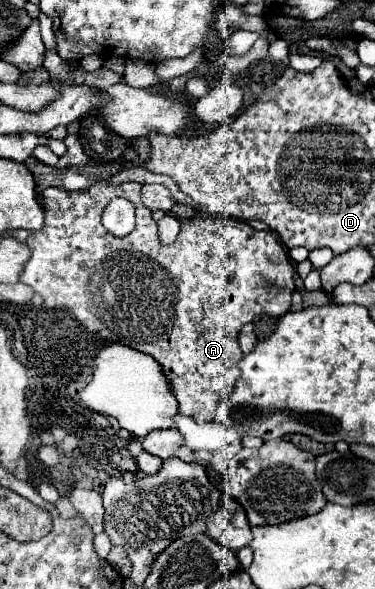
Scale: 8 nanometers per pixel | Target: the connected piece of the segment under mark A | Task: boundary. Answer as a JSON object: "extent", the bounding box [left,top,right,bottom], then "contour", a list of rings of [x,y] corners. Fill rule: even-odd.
{"extent":[21,178,295,422],"contour":[[[109,178],[97,180],[81,192],[49,186],[43,192],[45,226],[27,238],[31,258],[23,268],[21,282],[41,294],[45,306],[50,308],[47,310],[63,310],[73,316],[71,330],[75,330],[75,338],[79,338],[79,326],[83,326],[93,338],[103,342],[101,348],[113,344],[109,342],[119,342],[153,356],[179,402],[179,412],[197,422],[209,422],[213,420],[217,402],[233,392],[239,378],[237,362],[243,352],[237,344],[237,332],[259,314],[279,318],[289,312],[291,296],[295,294],[295,268],[273,232],[255,230],[243,220],[223,216],[181,220],[177,240],[171,246],[161,246],[155,236],[157,224],[149,208],[141,204],[141,189],[139,182],[113,186]],[[115,196],[123,196],[135,204],[137,224],[125,238],[111,236],[101,224],[101,212]]]}

